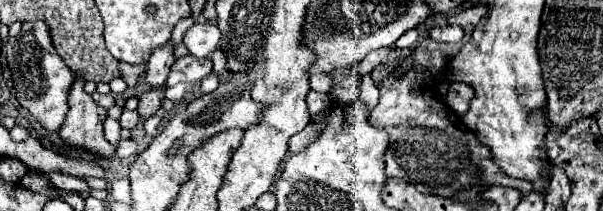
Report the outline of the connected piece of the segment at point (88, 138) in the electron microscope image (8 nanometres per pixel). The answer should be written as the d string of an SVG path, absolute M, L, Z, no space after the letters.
M76 79L74 87L70 89L70 111L66 115L66 123L60 129L62 143L110 159L116 149L104 139L104 119L106 109L96 105L84 91L84 83L78 83Z

